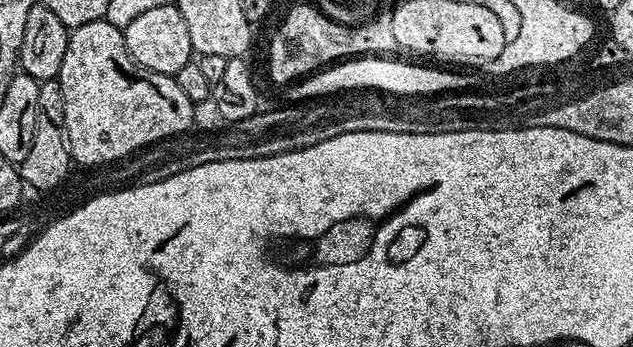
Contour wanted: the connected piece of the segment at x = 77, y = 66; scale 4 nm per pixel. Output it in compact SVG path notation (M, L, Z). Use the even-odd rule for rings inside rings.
M106 20L82 24L69 33L58 81L64 101L62 125L68 133L68 150L72 153L73 163L80 165L81 162L84 168L99 168L127 159L153 142L173 138L191 127L188 125L192 122L194 104L186 92L178 88L175 77L142 68L142 64L135 62L126 48L123 29Z

